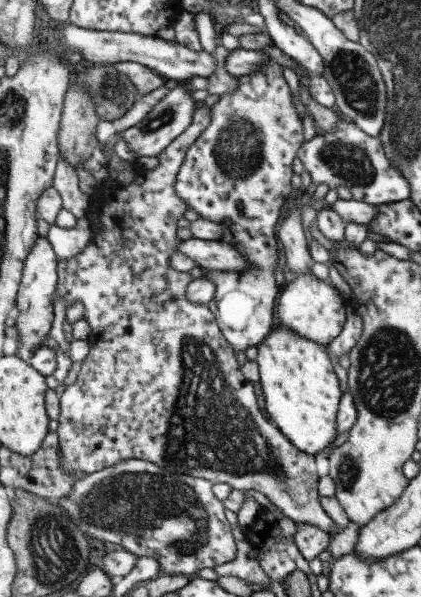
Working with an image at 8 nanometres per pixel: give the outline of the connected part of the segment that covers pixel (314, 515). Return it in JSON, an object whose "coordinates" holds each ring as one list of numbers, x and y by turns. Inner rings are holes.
{"coordinates":[[200,106,200,108,197,108,197,112,194,115,194,121,193,124,190,125,188,129,180,137,177,137,176,140,173,141,172,144,169,145,168,148,165,149,164,152,158,154,158,165,154,169,146,169,143,167,139,167,138,171,136,171,137,176,134,179,134,182,132,184,128,184,128,186,112,186,112,182,107,180,105,183,98,185,96,187,94,192,97,192,98,195,92,194,92,208,90,208,90,215,89,220,92,223,92,226,94,229,94,236,92,236,92,240,88,242,88,247,84,248,80,254,70,257,70,258,64,258,60,259,58,261,58,281,60,282,58,284,57,289,57,295,58,297,62,297,64,299,64,302,68,309,76,303,76,301,80,301,85,309,86,312,83,313,83,318,90,323,90,327,92,327,92,333,89,337,89,343,91,344,91,350,88,354,88,357,82,361,81,369,77,375,77,380,74,384,68,386,65,388,65,390,62,393,61,396,61,415,59,418,59,428,57,430,57,435,59,436,59,445,60,445,60,451,62,452,62,456,60,456,60,462,62,462,62,468,66,470,66,472,70,472,72,474,72,470,81,470,84,471,86,474,93,474,96,472,101,472,102,469,106,469,109,467,112,467,112,465,122,463,122,461,128,461,130,459,142,459,146,461,154,462,155,464,158,464,162,468,166,468,167,470,172,470,173,472,182,474,184,476,194,476,194,477,203,477,207,480,213,481,214,484,217,483,228,483,228,485,232,485,234,490,242,490,242,491,254,491,254,494,262,497,265,496,269,501,271,501,272,504,275,504,284,515,290,517,292,521,298,521,299,523,310,523,314,524,314,526,320,526,320,528,326,530,326,532,330,533,332,528,334,527,335,523,328,517,328,513,322,509,322,505,320,505,320,491,319,491,319,482,318,477,320,478,320,475,318,475,318,467,316,467,316,457,314,455,311,455,310,453,307,453,306,451,301,451,282,431,277,427,275,423,270,423,268,421,268,417,262,413,262,409,260,409,260,405,258,405,258,395,256,395,256,389,254,389,254,383,252,381,249,381,248,378,245,377,245,374,241,370,240,365,238,365,238,359,236,359,236,351,232,345,230,345,230,341,226,339,225,334,222,333,221,326,218,323,217,316,208,307,208,304,198,304,191,302,189,300,188,294,186,294,186,291,188,291,189,285,192,283,192,275,190,275,189,272,183,272,178,271,174,266,172,265,173,255,177,252,178,247,180,247,181,243,184,243,184,240,180,239,178,237,178,223,180,223,180,219,182,217,186,217,186,211,190,209,190,204,188,202,182,200,182,197,180,197,177,194,177,178,178,175,181,173,181,168,183,167,187,153,189,152,189,149,192,147,192,145,195,143,195,141,210,127,210,124,213,120,213,109,212,106]]}

